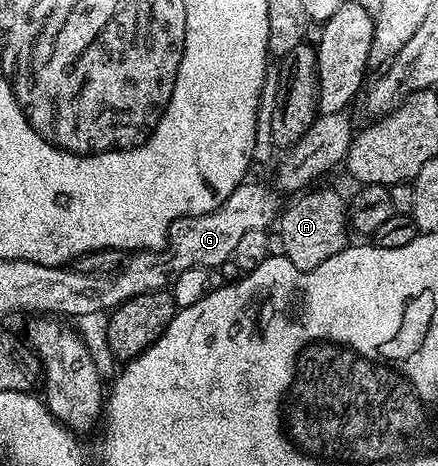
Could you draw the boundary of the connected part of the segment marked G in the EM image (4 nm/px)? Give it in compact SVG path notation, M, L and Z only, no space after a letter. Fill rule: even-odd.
M243 181L216 208L195 218L177 218L170 226L168 248L157 252L134 252L125 259L124 265L113 271L100 274L87 274L86 271L66 266L54 266L50 270L50 308L53 313L67 319L79 320L89 313L113 311L132 296L147 294L149 290L169 287L173 278L194 270L197 266L222 266L234 254L234 249L249 234L262 230L280 214L279 195L273 189L261 186L258 182ZM71 269L71 270L70 270ZM62 314L67 314L62 315ZM70 317L70 318L69 318Z

